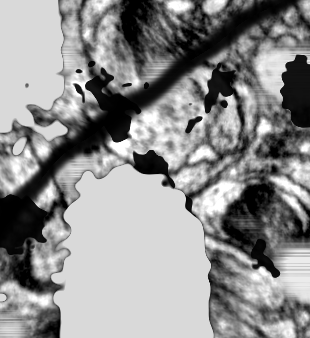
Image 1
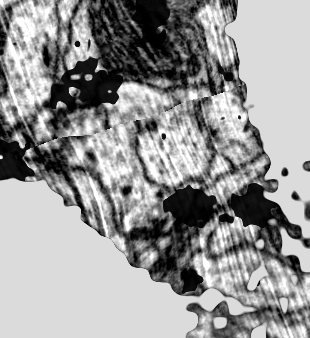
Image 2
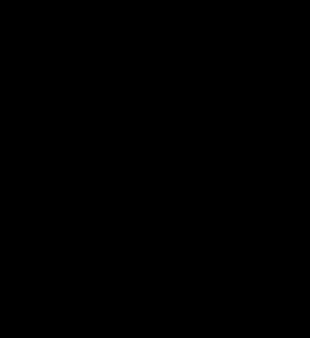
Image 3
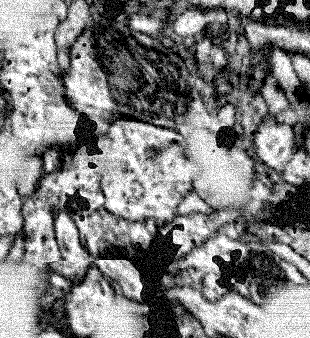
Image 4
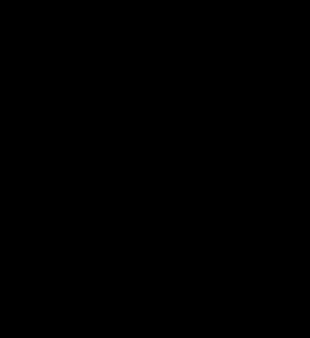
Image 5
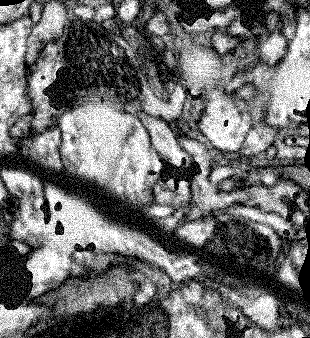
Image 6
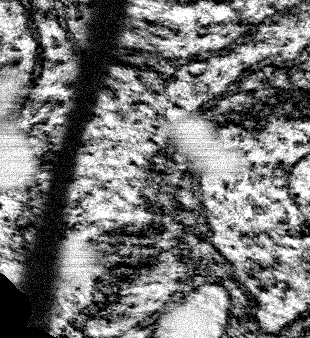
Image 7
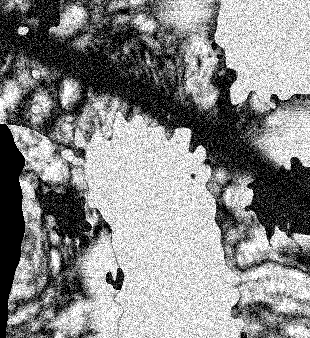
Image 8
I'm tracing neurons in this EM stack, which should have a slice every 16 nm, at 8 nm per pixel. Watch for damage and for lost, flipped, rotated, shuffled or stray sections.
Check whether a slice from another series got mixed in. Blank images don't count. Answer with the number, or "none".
7

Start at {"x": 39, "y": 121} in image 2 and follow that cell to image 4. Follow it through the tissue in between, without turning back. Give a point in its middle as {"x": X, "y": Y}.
{"x": 52, "y": 162}

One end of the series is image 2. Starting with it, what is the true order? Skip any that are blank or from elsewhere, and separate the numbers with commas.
2, 8, 4, 1, 6

